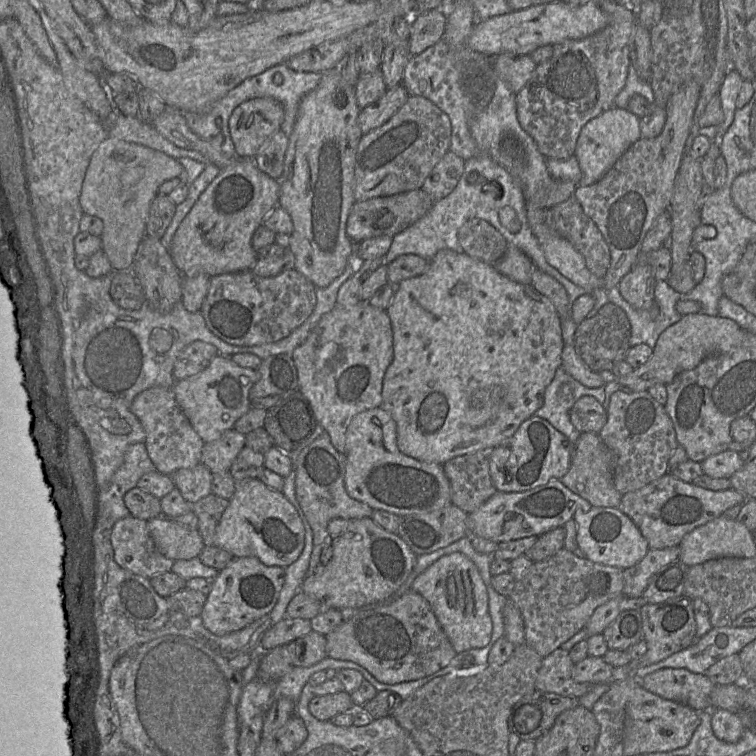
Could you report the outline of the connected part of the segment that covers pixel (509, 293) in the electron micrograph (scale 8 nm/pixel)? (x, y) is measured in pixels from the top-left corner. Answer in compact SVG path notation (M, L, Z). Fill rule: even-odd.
M442 249L429 261L426 271L416 277L402 280L395 286L393 298L386 308L393 333L393 359L386 369L382 384L382 405L397 425L397 446L412 458L444 465L454 457L483 449L493 449L509 440L519 426L544 403L544 393L561 366L563 338L560 317L552 302L530 285L520 284L499 273L494 265L484 263L467 253Z

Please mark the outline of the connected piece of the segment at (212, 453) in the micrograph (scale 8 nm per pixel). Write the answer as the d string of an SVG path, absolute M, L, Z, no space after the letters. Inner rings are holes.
M234 428L220 438L205 443L202 450L202 463L212 474L229 472L238 454L245 446L246 435Z

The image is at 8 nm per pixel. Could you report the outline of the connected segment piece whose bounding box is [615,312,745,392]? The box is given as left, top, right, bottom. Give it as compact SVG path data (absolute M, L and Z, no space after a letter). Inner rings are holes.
M700 312L682 315L678 322L661 333L646 363L634 369L627 376L616 378L615 381L630 388L633 392L648 391L656 384L667 385L678 374L695 368L705 358L734 350L740 345L744 335L745 330L729 318L710 316Z

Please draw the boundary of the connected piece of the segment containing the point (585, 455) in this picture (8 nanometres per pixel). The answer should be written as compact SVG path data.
M582 433L575 444L570 469L560 481L573 493L587 500L592 507L618 508L622 494L614 486L613 469L614 454L599 434Z

